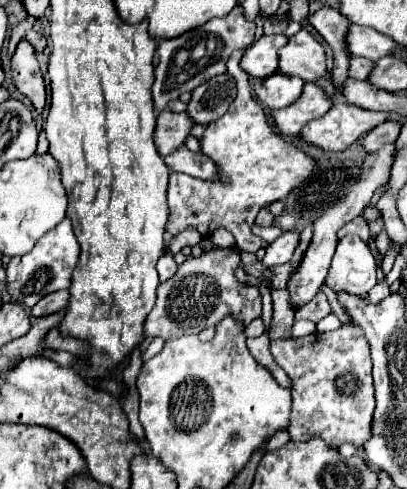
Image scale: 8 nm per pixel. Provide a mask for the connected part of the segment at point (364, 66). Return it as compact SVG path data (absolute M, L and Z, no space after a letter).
M351 57L349 75L347 77L363 81L363 79L367 79L367 73L371 73L371 65L373 65L373 61L367 61L363 57Z

